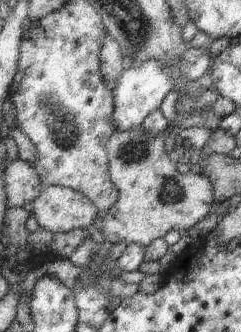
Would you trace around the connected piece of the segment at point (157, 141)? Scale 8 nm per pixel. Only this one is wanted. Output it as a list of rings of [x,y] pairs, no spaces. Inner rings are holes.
[[[168,125],[163,133],[149,135],[141,126],[127,131],[118,129],[107,144],[109,171],[112,182],[117,186],[120,198],[101,218],[102,233],[110,244],[135,243],[145,248],[154,239],[160,239],[170,231],[185,233],[191,226],[199,222],[214,205],[212,187],[205,175],[188,172],[182,160],[172,153],[165,152],[164,139],[174,133],[172,125]]]

